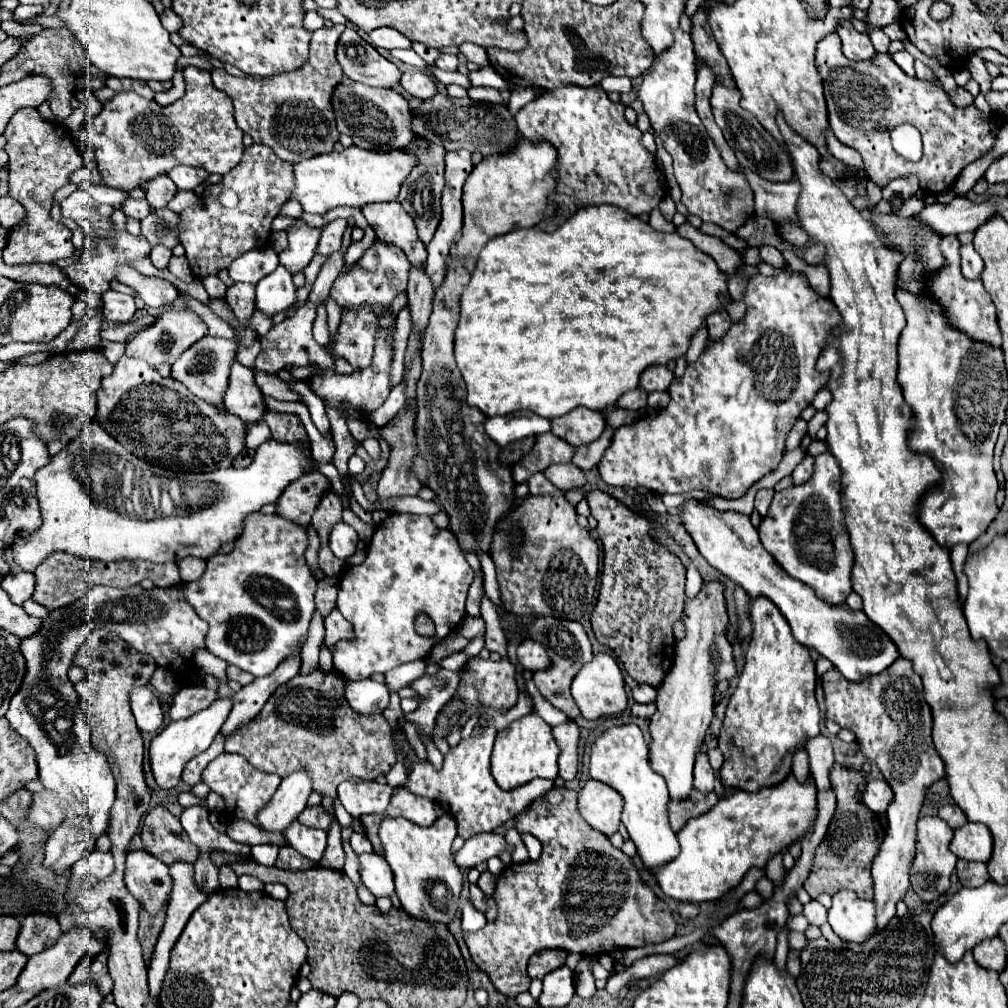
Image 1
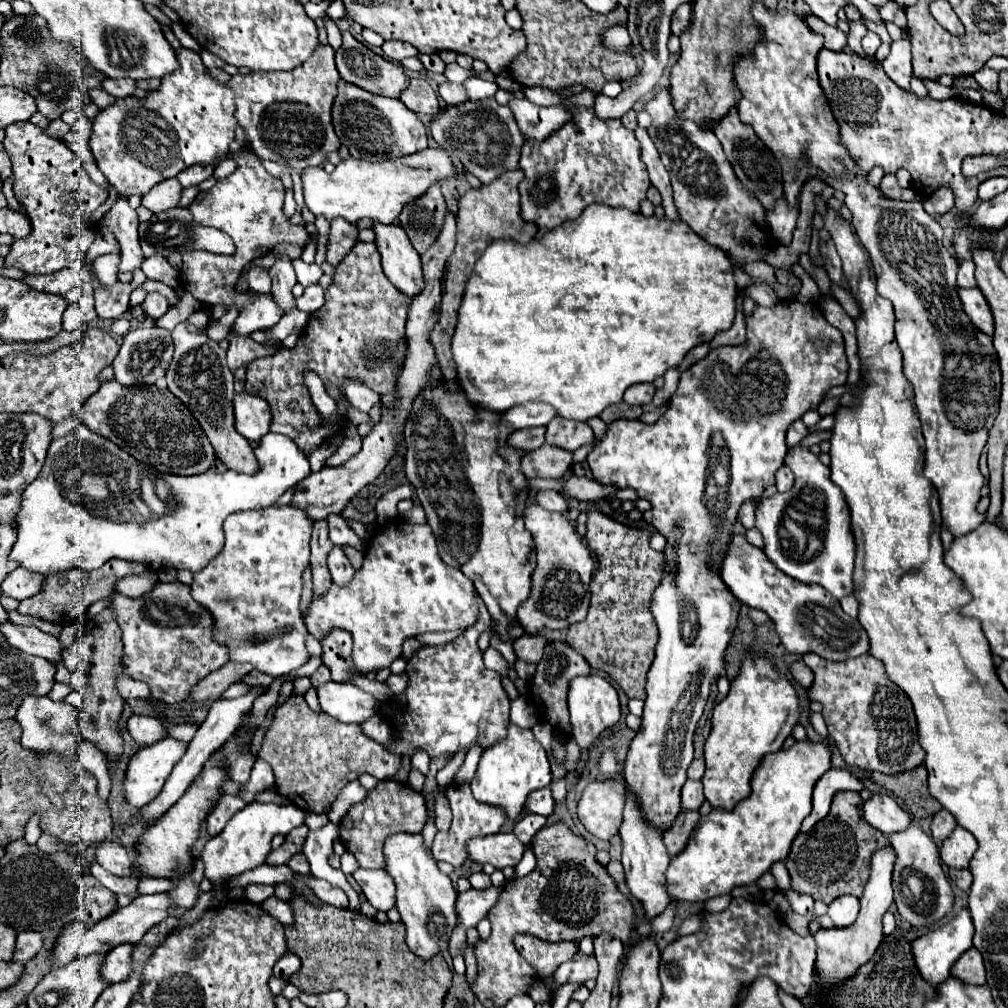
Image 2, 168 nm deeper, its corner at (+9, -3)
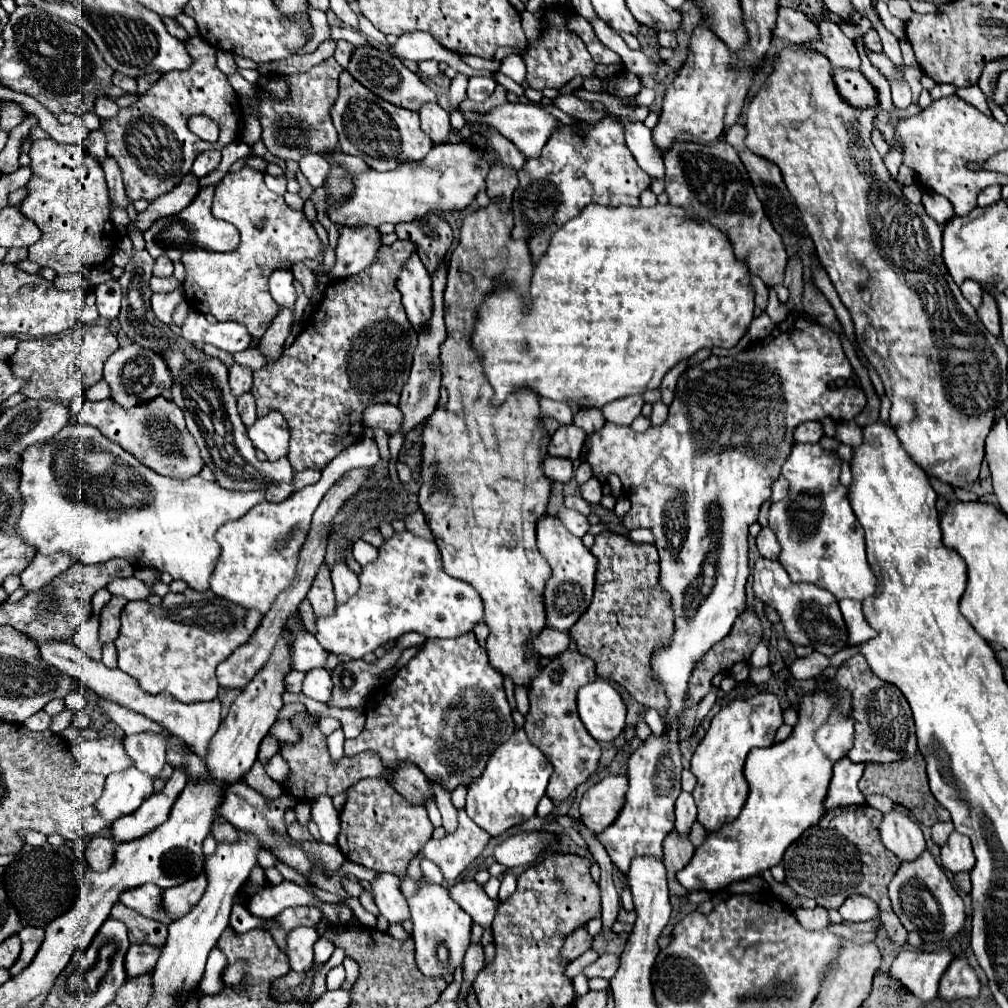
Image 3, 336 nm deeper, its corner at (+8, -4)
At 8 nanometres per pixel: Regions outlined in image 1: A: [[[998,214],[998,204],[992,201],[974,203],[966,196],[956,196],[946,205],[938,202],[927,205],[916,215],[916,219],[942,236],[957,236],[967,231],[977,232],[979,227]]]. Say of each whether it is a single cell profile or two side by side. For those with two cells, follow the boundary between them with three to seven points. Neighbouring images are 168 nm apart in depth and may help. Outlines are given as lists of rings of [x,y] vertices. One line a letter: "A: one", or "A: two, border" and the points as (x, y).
A: one

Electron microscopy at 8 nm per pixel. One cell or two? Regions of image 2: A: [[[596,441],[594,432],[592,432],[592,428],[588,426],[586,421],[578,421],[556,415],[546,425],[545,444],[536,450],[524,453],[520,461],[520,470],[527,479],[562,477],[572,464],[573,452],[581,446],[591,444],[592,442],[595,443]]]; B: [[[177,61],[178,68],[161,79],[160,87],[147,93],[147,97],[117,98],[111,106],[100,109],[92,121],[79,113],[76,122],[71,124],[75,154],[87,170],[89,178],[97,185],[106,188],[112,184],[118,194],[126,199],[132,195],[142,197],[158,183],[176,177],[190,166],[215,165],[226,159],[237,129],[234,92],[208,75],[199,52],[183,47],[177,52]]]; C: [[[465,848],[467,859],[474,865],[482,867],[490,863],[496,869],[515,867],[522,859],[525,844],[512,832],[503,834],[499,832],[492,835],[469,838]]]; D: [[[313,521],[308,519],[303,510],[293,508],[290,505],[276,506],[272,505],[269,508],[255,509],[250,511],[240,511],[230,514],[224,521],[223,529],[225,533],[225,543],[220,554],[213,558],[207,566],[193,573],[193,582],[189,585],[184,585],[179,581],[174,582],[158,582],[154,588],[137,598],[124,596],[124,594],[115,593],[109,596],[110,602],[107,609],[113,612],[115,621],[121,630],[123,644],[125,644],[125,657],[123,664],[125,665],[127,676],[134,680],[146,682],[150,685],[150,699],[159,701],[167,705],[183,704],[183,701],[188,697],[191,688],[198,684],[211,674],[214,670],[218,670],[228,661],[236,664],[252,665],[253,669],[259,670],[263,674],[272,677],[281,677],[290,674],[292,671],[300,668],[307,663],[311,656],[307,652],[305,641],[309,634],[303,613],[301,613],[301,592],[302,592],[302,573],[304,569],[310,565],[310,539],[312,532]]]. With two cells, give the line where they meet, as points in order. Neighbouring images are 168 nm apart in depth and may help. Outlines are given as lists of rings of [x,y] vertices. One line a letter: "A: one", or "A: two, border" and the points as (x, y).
A: two, border (545, 443), (550, 443), (572, 452)
B: two, border (92, 121), (88, 139), (89, 150), (96, 167), (109, 183)
C: one
D: two, border (189, 585), (191, 596), (210, 616), (212, 637), (226, 649), (229, 660)

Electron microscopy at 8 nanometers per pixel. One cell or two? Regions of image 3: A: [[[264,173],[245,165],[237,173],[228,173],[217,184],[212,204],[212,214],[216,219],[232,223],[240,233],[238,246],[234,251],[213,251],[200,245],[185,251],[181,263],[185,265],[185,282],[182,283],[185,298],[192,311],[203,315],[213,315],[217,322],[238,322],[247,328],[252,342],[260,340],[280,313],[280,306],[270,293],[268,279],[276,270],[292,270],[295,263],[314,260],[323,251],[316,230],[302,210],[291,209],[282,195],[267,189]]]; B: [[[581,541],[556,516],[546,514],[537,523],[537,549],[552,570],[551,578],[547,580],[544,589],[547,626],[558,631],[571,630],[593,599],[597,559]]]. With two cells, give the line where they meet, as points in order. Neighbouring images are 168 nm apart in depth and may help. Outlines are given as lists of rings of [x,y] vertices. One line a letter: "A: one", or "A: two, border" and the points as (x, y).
A: one
B: one

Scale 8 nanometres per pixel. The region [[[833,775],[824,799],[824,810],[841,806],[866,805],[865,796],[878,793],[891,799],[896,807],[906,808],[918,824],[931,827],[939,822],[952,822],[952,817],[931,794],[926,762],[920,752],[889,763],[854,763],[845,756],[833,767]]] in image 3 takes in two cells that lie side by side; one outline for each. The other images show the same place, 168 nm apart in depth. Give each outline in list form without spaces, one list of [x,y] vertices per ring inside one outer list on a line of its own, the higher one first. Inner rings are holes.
[[[920,752],[889,763],[866,763],[859,781],[859,791],[865,796],[878,793],[891,799],[896,807],[906,808],[918,824],[931,827],[939,822],[952,822],[952,817],[931,794],[926,762]]]
[[[845,756],[833,767],[833,775],[824,799],[824,810],[841,806],[866,805],[865,795],[859,791],[859,781],[866,764],[854,763]]]

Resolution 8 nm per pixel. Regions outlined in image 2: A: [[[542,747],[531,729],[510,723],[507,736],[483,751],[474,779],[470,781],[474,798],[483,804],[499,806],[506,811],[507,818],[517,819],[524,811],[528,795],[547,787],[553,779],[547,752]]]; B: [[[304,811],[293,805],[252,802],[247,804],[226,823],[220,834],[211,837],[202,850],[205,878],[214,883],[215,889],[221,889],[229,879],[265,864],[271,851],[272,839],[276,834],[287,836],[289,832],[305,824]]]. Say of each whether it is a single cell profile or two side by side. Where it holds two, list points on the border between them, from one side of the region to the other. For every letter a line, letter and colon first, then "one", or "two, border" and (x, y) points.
A: one
B: one

